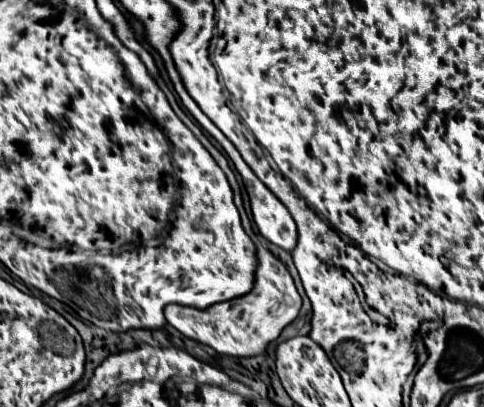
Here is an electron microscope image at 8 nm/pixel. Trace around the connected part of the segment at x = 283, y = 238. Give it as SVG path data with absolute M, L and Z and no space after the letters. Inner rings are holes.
M229 154L237 172L243 178L245 190L249 192L253 220L257 224L259 234L269 240L271 244L293 252L297 246L297 226L291 218L289 210L283 206L283 202L253 174L253 170L243 162L243 158L237 158L235 154Z

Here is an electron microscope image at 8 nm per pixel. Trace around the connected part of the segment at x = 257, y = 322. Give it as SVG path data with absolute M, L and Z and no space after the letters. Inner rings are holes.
M237 178L229 182L234 191L234 202L240 213L244 230L251 237L257 249L257 270L255 270L255 284L253 290L247 292L245 296L213 304L205 310L199 308L189 308L189 306L179 306L179 304L169 304L165 308L165 318L171 326L175 326L179 332L187 334L187 338L197 340L201 344L211 346L219 354L227 356L237 356L237 358L251 358L251 356L265 356L267 346L277 340L281 330L291 324L301 308L301 296L293 284L291 274L283 266L279 258L275 258L265 246L261 237L253 233L252 224L246 214L241 196L241 188Z

